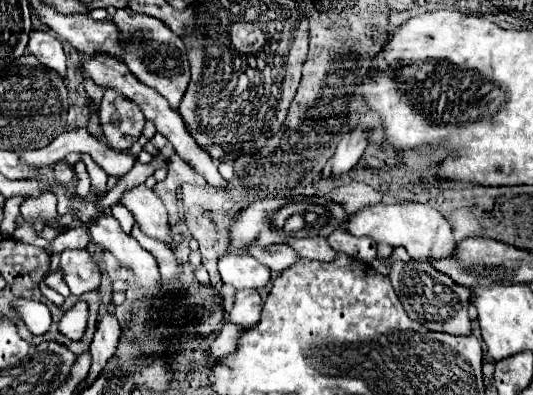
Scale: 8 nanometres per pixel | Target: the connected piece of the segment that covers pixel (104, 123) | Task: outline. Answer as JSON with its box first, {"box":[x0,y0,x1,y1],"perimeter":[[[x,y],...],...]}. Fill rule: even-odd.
{"box":[99,88,145,150],"perimeter":[[[111,88],[105,90],[99,106],[99,118],[103,134],[115,150],[129,150],[129,146],[141,136],[145,124],[143,112],[135,106],[135,102],[127,102],[127,98],[115,94]]]}

